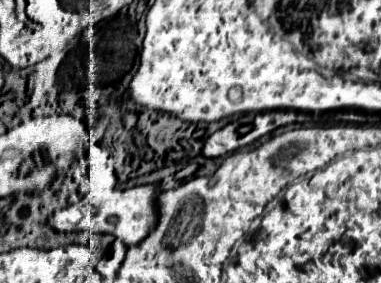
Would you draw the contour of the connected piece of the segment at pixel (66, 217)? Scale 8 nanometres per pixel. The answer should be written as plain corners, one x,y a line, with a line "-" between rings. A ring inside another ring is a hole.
142,185
132,189
104,189
104,191
90,191
90,197
84,197
82,201
64,207
56,211
50,217
50,227
58,233
74,233
74,231
88,231
88,233
110,233
124,241
124,245
136,245
140,243
152,229
158,217
156,209
156,187
154,185

